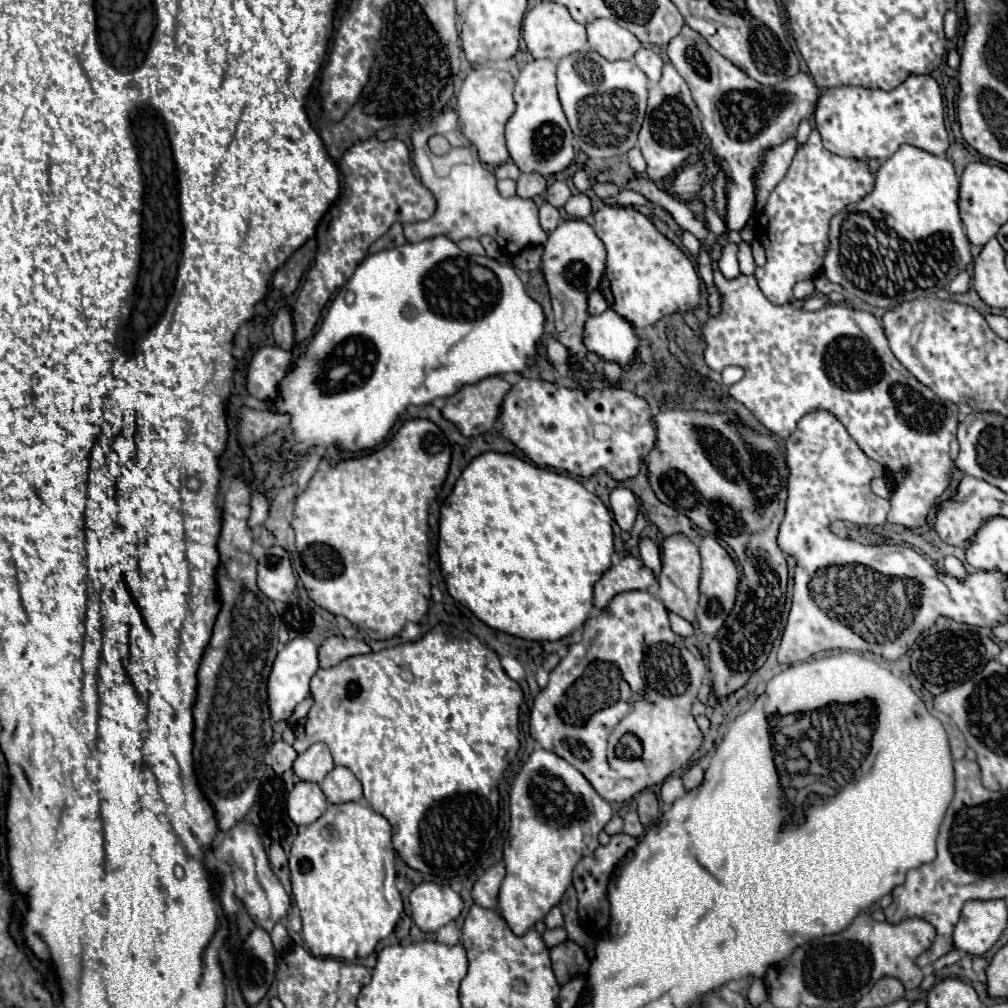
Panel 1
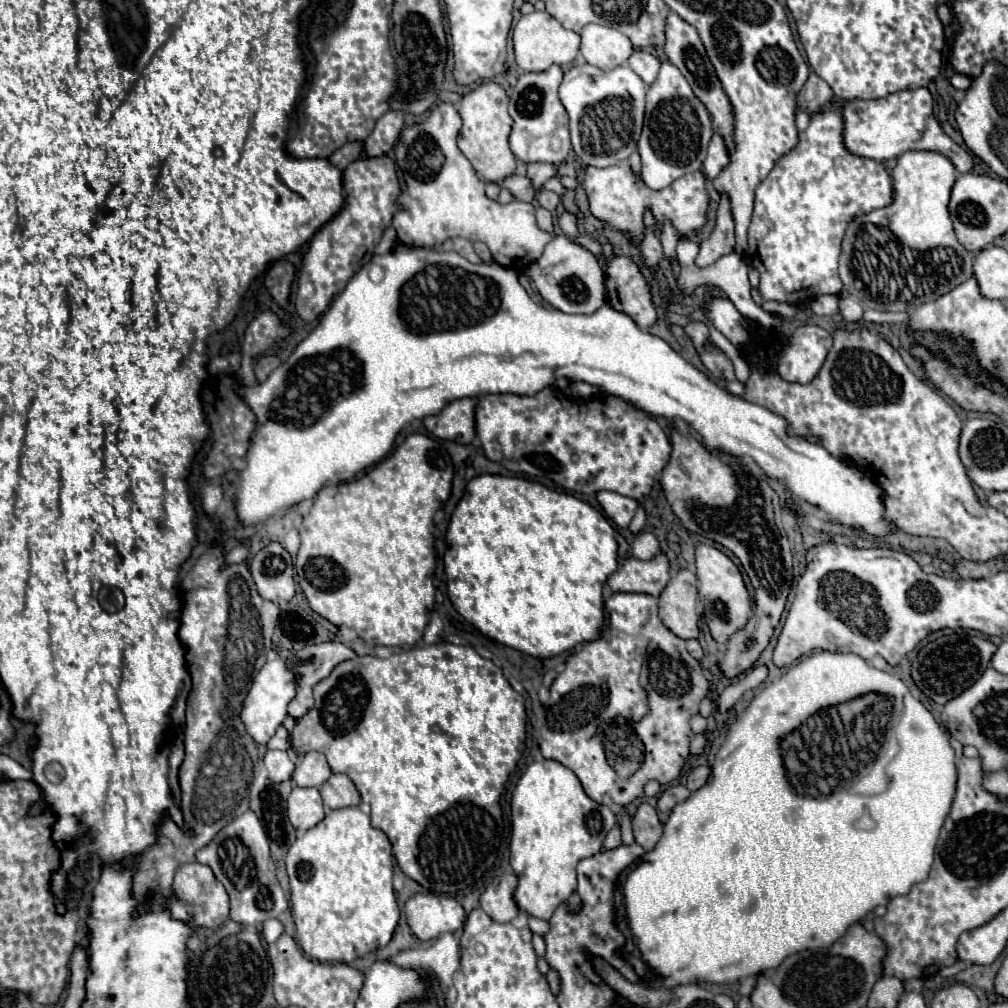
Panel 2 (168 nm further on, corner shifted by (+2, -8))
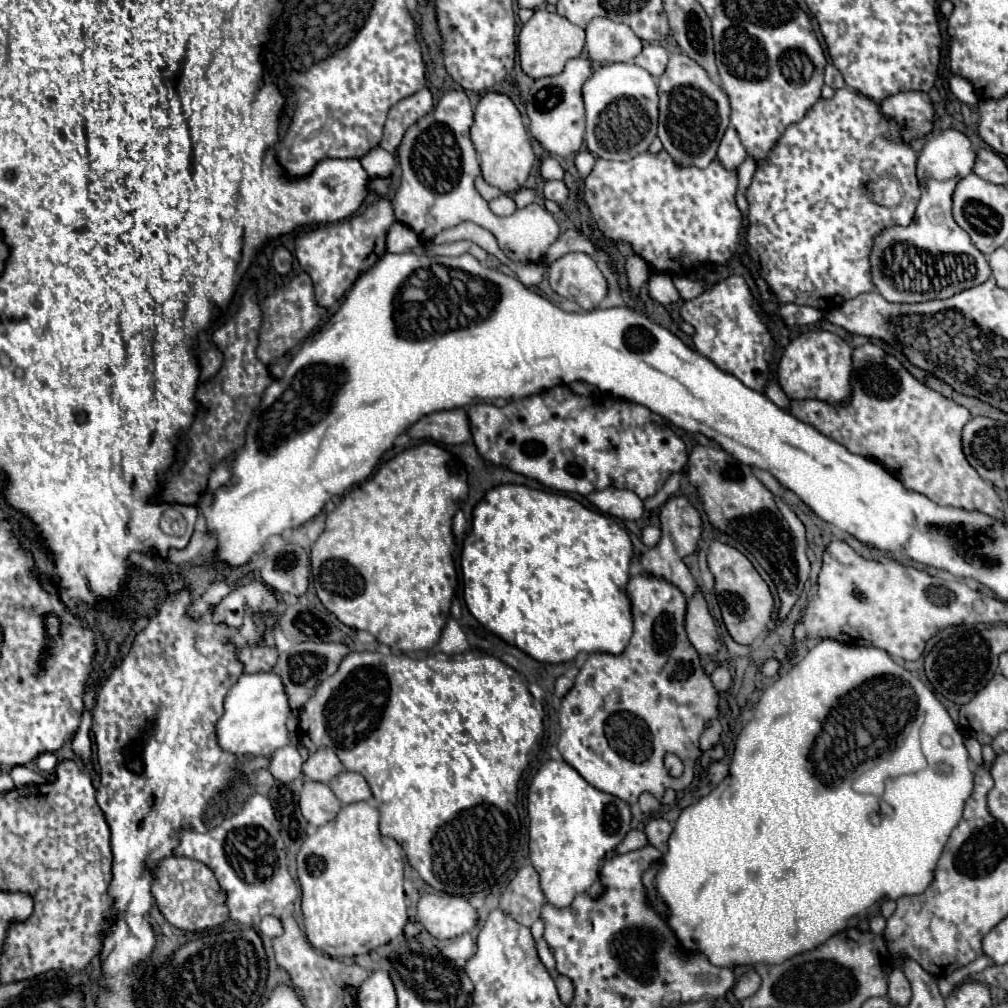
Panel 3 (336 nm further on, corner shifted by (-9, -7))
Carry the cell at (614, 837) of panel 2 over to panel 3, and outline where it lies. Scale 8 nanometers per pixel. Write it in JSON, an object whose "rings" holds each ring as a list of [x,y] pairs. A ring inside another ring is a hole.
{"rings":[[[630,830],[626,834],[626,840],[616,848],[616,852],[626,854],[626,852],[632,852],[632,850],[640,850],[646,844],[648,844],[648,838],[646,838],[646,834],[642,830]]]}

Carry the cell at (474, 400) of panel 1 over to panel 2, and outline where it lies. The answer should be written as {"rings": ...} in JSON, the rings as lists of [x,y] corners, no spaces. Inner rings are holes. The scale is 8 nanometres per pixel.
{"rings":[[[455,399],[441,413],[425,417],[423,425],[429,433],[441,439],[467,445],[475,439],[475,399]]]}

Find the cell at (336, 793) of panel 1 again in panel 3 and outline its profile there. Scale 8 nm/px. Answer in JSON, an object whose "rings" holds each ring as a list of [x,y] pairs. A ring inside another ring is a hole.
{"rings":[[[342,772],[330,782],[332,792],[338,796],[342,804],[352,804],[360,800],[370,800],[372,792],[368,782],[358,772]]]}

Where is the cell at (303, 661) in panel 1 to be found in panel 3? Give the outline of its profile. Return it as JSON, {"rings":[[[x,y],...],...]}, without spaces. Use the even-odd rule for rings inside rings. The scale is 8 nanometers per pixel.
{"rings":[[[274,672],[242,674],[224,698],[224,714],[216,722],[216,742],[222,750],[232,752],[236,756],[268,758],[278,748],[292,744],[290,734],[286,730],[288,714],[290,706],[286,700],[286,692],[282,688],[282,680],[278,680]]]}

